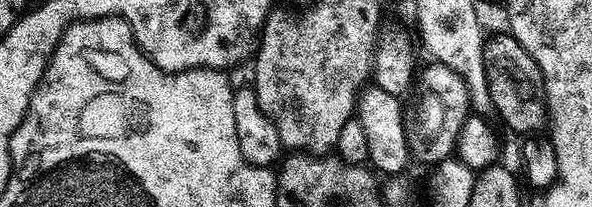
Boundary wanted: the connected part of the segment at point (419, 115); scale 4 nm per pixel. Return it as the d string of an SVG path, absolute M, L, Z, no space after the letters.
M429 62L429 65L422 72L420 69L416 73L415 83L404 101L403 111L405 113L405 138L410 157L414 161L422 160L426 166L437 164L440 160L450 159L455 148L457 133L465 119L471 114L469 96L465 93L465 87L461 84L461 79L455 74L455 70L447 70L447 66L436 62Z

